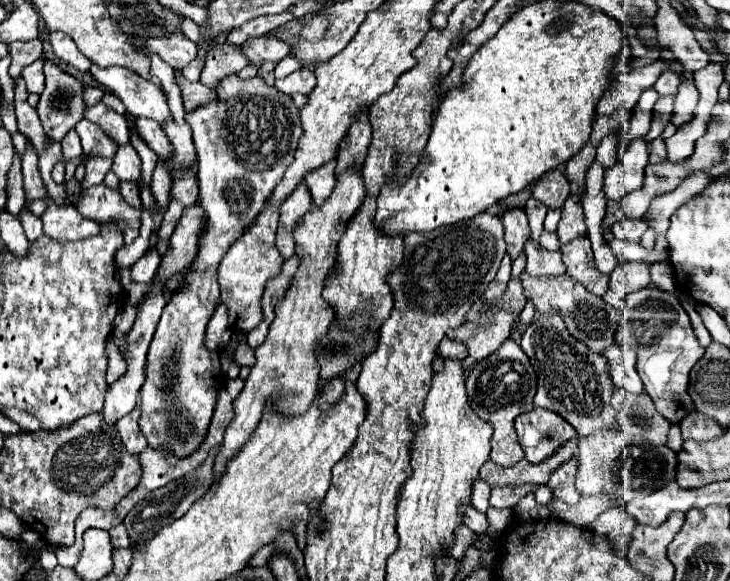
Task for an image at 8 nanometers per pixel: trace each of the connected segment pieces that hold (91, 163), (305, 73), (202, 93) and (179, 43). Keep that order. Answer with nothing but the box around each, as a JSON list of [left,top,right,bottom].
[[82,157,112,189],[274,67,316,95],[174,71,218,111],[144,33,196,69]]

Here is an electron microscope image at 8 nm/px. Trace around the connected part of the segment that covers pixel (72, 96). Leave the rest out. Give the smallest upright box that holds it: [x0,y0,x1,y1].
[38,59,84,141]

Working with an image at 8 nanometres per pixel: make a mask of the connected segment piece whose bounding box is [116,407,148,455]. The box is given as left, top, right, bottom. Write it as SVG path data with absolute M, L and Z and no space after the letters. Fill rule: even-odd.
M136 407L132 413L128 413L124 419L116 423L118 437L130 455L138 455L140 451L144 451L144 447L148 447L144 435L140 435L138 419L140 419L140 409Z

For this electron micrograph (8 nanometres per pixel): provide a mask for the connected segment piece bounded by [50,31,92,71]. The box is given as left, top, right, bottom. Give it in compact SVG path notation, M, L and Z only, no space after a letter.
M60 31L50 33L50 43L52 43L52 49L54 49L56 57L60 57L62 61L70 63L78 71L88 71L90 69L92 61L78 51L76 43L66 33L60 33Z

